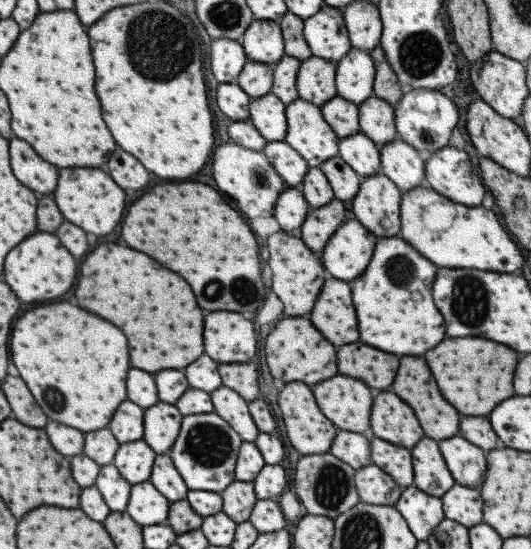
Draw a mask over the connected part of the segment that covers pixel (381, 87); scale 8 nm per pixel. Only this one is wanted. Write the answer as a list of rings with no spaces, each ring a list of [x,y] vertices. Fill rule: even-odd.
[[[377,45],[371,49],[369,56],[371,56],[373,68],[375,68],[373,95],[393,106],[402,95],[400,91],[401,84],[397,81],[395,72],[391,70],[381,46]]]

